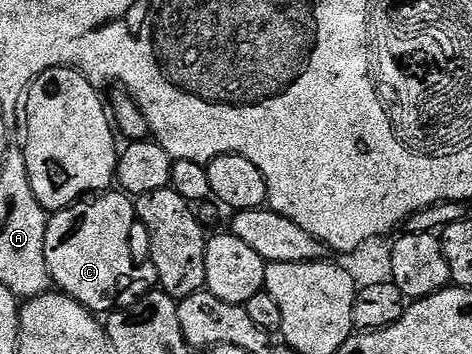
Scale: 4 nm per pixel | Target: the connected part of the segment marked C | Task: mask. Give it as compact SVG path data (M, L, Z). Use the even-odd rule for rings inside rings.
M108 190L54 213L48 219L45 230L45 262L54 287L93 314L110 313L120 303L119 295L135 272L135 260L131 257L131 231L135 224L137 228L135 200L122 190Z

